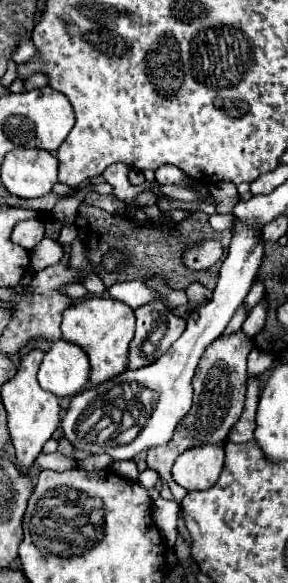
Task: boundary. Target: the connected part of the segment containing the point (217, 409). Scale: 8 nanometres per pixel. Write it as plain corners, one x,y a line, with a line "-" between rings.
236,332
232,336
220,336
216,338
200,358
200,364
196,368
196,374
192,378
194,386
194,404
190,412
180,420
176,426
176,432
172,440
164,446
156,446
148,450
146,462
148,468
156,470
160,478
170,486
172,496
176,502
182,502
182,496
188,494
188,490
182,488
180,484
172,482
172,464
174,460
188,448
202,446
202,444
226,444
228,434
232,426
238,422
242,410
244,410
244,396
246,396
246,358
250,350
254,348
254,342
244,336
244,332

